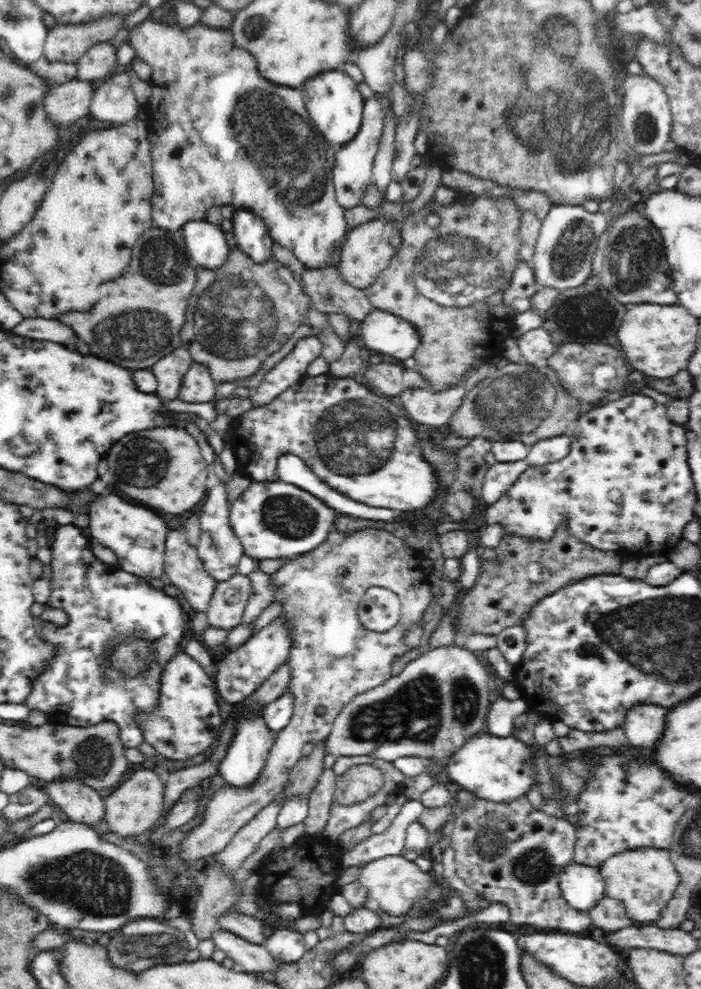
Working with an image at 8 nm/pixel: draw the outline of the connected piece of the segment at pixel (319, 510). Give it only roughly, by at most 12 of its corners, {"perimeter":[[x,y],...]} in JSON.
{"perimeter":[[253,482],[230,525],[263,561],[316,550],[340,514],[296,485]]}

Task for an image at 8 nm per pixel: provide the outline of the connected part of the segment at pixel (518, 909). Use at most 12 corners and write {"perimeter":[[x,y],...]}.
{"perimeter":[[475,796],[449,846],[456,874],[510,922],[582,932],[559,875],[576,828]]}

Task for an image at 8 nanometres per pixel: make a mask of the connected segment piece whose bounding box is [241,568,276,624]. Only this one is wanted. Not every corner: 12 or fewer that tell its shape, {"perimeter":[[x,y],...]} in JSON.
{"perimeter":[[256,568],[241,623],[250,624],[276,600],[272,574]]}

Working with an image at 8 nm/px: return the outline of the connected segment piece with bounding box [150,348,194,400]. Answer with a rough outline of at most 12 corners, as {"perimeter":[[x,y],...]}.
{"perimeter":[[176,348],[150,370],[158,378],[158,396],[174,400],[194,362]]}

